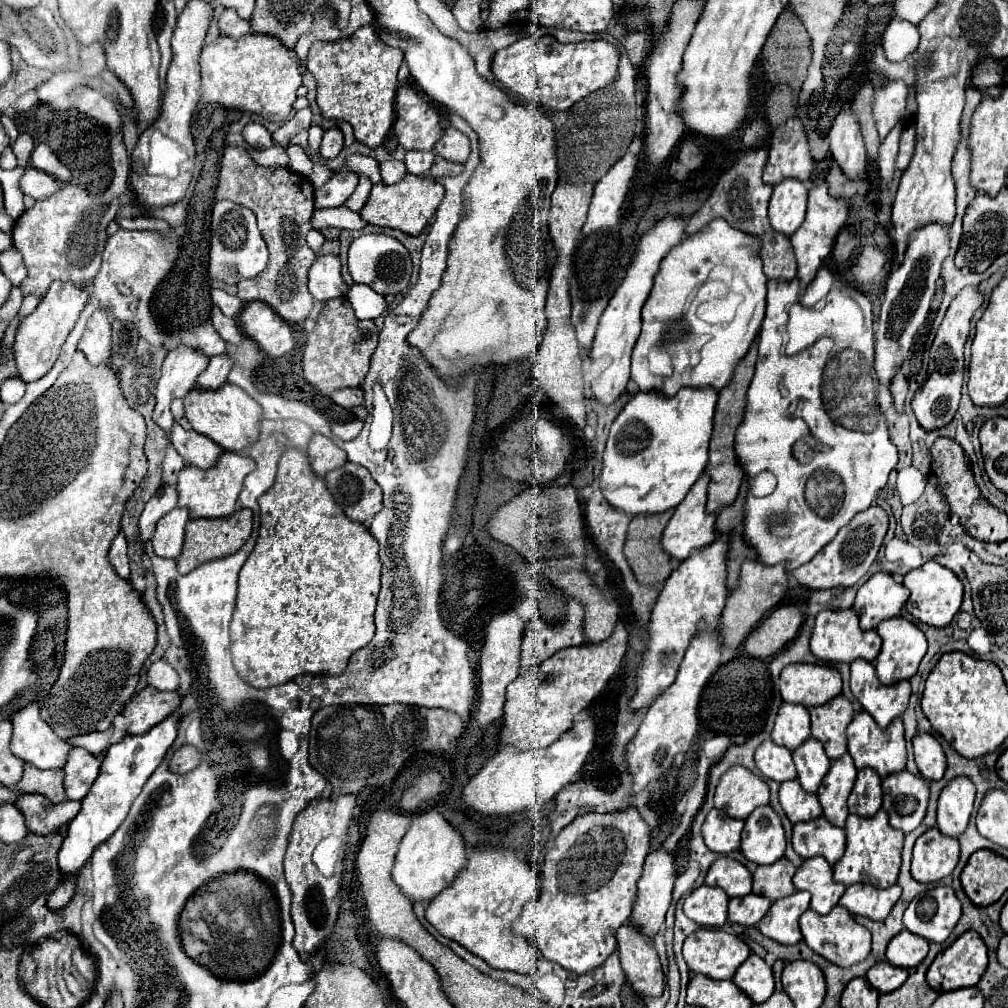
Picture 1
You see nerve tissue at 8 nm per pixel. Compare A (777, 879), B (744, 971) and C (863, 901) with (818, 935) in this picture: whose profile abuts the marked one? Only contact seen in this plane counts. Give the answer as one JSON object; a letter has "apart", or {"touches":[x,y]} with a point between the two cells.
{"A":"apart","B":"apart","C":{"touches":[846,909]}}

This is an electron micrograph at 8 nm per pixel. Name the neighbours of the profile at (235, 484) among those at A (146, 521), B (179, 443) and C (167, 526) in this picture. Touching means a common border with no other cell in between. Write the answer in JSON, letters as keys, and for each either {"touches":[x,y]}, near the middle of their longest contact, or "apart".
{"A":{"touches":[177,494]},"B":{"touches":[206,468]},"C":{"touches":[186,509]}}

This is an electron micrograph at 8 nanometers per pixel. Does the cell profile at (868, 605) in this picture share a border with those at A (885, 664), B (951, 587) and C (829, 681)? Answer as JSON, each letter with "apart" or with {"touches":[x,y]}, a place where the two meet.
{"A":{"touches":[886,620]},"B":{"touches":[908,593]},"C":"apart"}

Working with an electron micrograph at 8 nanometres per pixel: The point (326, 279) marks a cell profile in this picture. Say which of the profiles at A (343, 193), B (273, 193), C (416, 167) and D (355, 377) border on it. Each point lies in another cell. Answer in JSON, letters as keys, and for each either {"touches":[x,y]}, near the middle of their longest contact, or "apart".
{"A":"apart","B":{"touches":[306,280]},"C":"apart","D":{"touches":[335,297]}}

